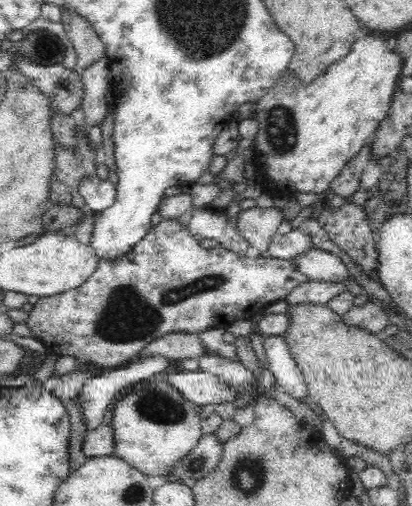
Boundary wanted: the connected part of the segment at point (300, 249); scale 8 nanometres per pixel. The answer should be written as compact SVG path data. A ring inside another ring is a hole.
M292 229L286 234L274 233L265 255L282 260L293 260L314 248L312 237L308 232Z

